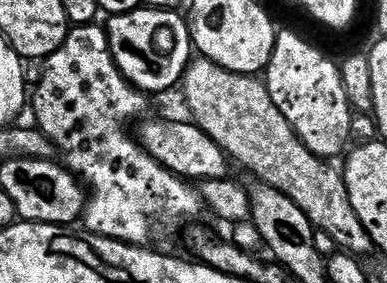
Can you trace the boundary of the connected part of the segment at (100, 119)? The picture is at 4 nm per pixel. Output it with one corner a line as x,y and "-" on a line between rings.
84,23
75,25
70,28
65,37
65,41
61,45
61,49
57,49
57,53
53,53
49,58
42,60
43,76
39,79
39,84
33,87
33,107
35,103
35,119
39,130
45,133
45,137
49,137
49,141
54,145
56,152
61,156
62,162
72,175
78,177
85,184
86,190
89,192
89,198
86,200
86,210
82,215
81,223
87,227
86,230
92,235
100,235
106,239
116,239
122,243
131,243
135,247
147,247
155,239
155,234
162,227
175,227
178,223
187,223
190,219
195,219
199,214
204,214
205,204
203,196
198,190
195,191
188,180
183,179
179,175
173,174
169,169
165,169
165,165
161,165
152,155
145,150
143,144
139,142
134,134
127,132
127,123
134,124
136,120
144,114
143,110
149,102
148,96
142,91
138,91
135,86
129,82
117,69
117,65
111,56
111,46
109,45
109,37
106,30
102,26
95,23

